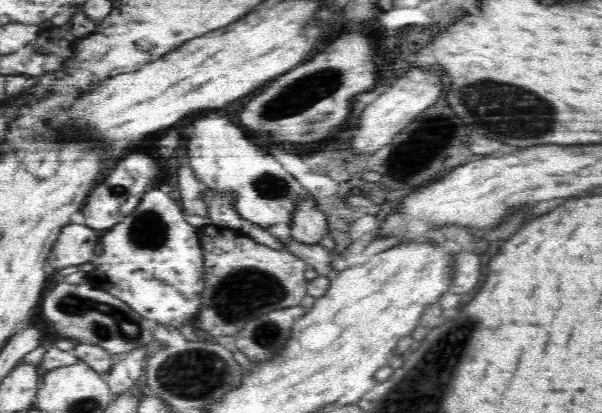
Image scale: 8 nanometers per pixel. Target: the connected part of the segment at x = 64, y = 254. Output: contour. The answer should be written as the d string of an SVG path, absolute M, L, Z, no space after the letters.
M72 223L62 227L58 241L52 247L50 262L58 271L70 265L82 265L94 259L94 249L101 237L84 224Z

